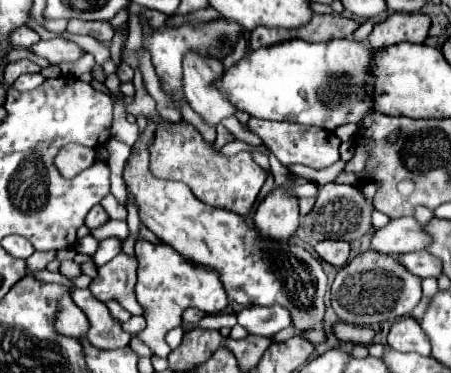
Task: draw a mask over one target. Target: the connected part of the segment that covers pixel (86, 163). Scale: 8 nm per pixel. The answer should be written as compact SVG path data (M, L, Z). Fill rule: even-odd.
M65 145L55 157L55 167L65 179L73 179L95 163L95 149L83 145Z

